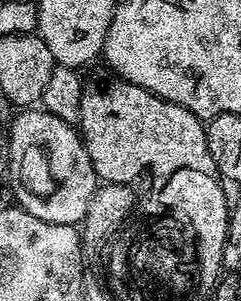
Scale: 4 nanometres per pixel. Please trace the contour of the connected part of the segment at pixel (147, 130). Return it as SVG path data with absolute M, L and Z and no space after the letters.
M110 74L107 80L98 80L95 84L87 83L83 87L76 124L82 140L86 143L88 158L92 158L92 166L99 181L107 184L133 185L134 179L149 168L158 178L168 177L181 167L188 167L193 171L215 171L212 154L206 141L206 129L199 117L193 116L184 106L168 102L156 93L144 90L117 74Z

